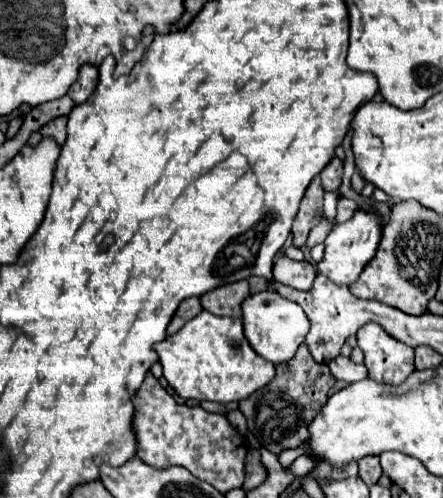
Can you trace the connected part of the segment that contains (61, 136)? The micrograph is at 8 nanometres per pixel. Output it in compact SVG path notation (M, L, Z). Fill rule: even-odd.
M58 117L58 119L50 121L48 125L44 125L42 137L52 137L62 147L66 141L66 117Z

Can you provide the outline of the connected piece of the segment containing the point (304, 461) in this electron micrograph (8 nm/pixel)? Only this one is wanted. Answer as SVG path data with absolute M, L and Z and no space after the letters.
M298 457L298 459L288 467L288 471L292 471L294 475L306 475L306 473L310 473L316 465L318 465L318 463L312 461L310 457Z

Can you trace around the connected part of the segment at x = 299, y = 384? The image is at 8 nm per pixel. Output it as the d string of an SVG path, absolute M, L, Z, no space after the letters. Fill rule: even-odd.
M300 345L298 353L282 365L276 365L276 377L244 401L240 401L240 411L248 421L250 433L258 439L258 443L274 455L280 455L284 449L296 449L304 441L308 441L308 425L312 417L320 413L324 401L328 401L328 393L334 387L336 379L328 367L316 363L306 345Z

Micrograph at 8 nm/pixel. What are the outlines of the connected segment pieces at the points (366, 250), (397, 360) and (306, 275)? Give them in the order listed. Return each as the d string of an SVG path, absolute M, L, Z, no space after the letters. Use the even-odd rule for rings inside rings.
M368 203L360 205L348 221L336 223L334 229L328 233L328 237L324 241L326 251L324 251L322 261L318 263L318 271L338 285L354 283L358 279L358 275L362 273L364 265L374 257L380 237L382 237L382 215Z
M362 325L356 333L358 347L364 351L368 377L378 383L400 385L414 371L414 349L396 341L382 325Z
M278 257L274 263L274 279L282 285L294 287L298 291L312 289L312 281L316 277L316 271L306 261L292 261L288 257Z

